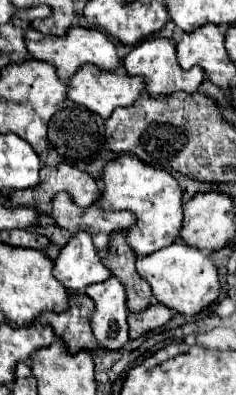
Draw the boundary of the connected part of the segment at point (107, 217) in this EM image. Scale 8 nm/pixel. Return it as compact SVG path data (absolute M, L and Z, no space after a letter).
M64 192L54 194L50 206L52 206L50 216L54 218L56 226L60 226L72 234L76 234L80 230L92 234L94 248L98 252L106 250L106 246L110 242L110 234L114 230L126 230L126 228L134 226L134 214L130 214L130 212L110 212L110 210L102 210L98 206L80 208L80 206L74 206L74 202L70 202L70 196Z

